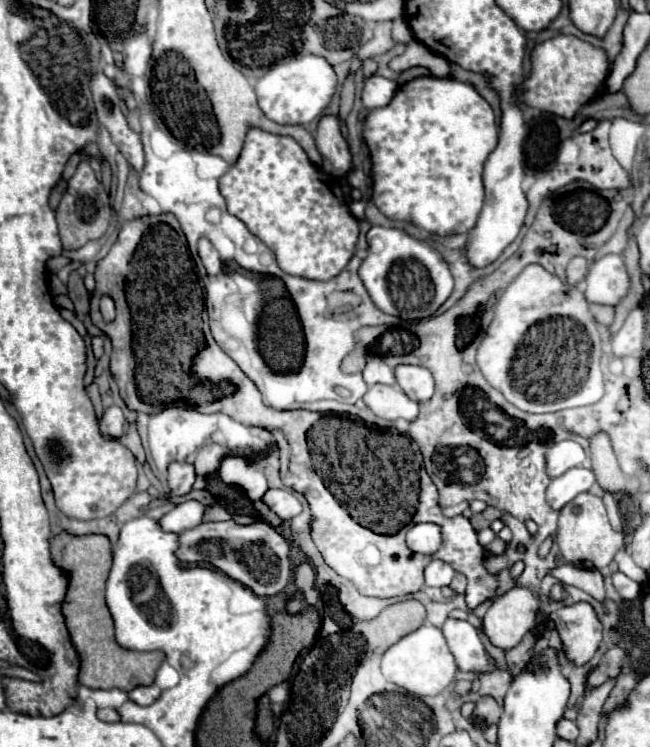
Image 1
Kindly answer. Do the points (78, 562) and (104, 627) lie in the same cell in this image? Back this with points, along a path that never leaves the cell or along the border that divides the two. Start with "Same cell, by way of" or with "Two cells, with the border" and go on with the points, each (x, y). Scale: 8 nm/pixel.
Same cell, by way of (90, 594)

